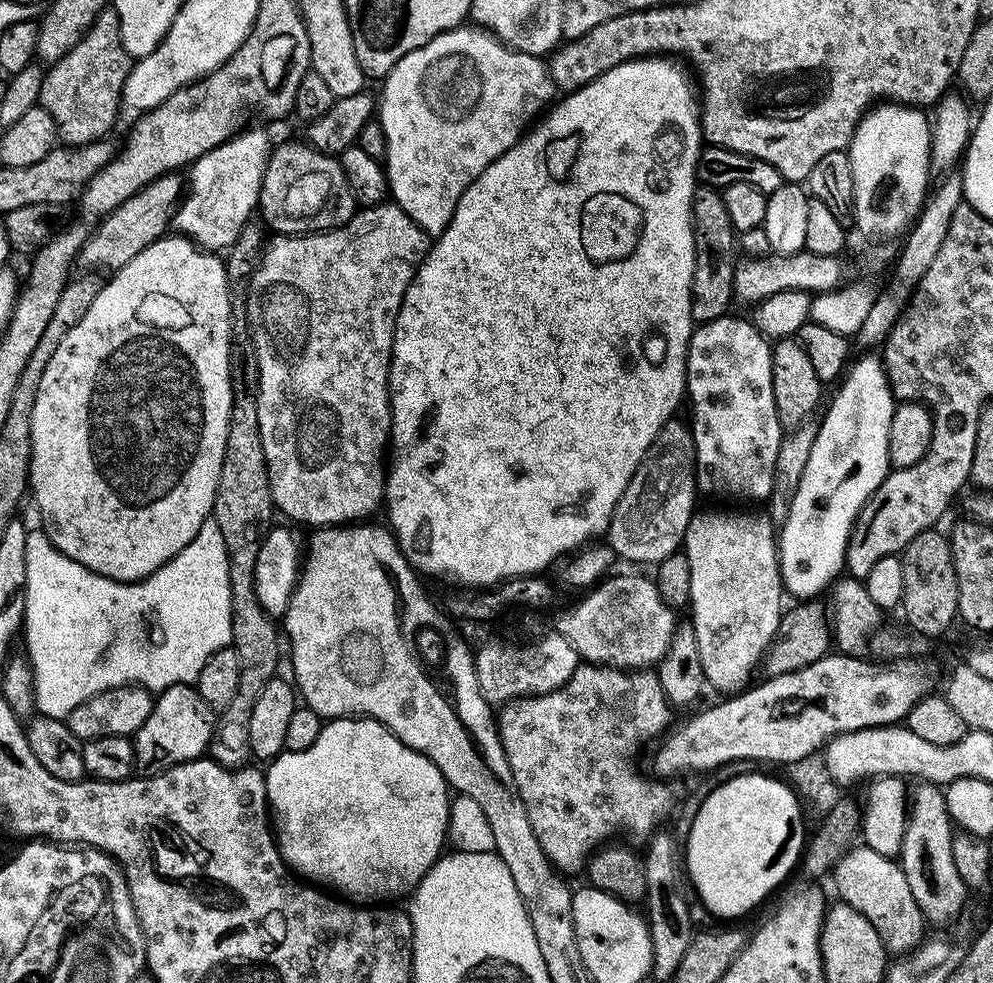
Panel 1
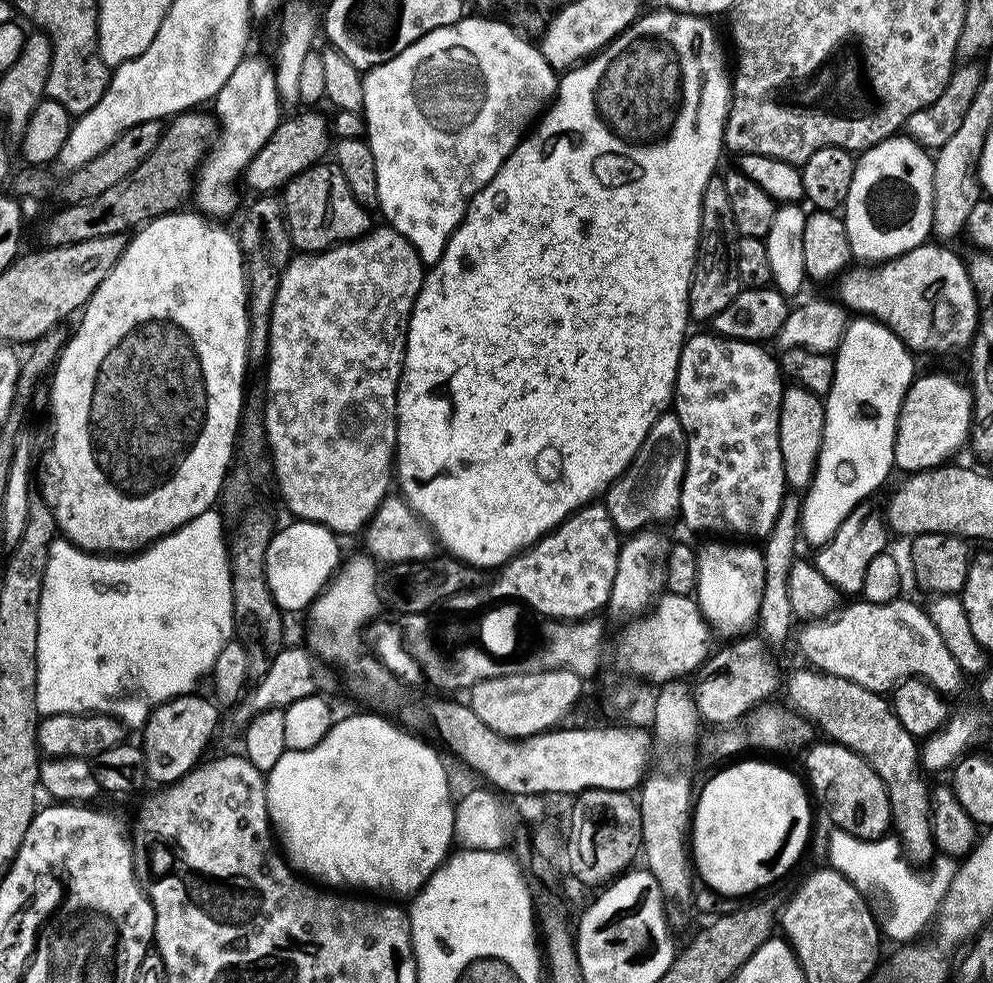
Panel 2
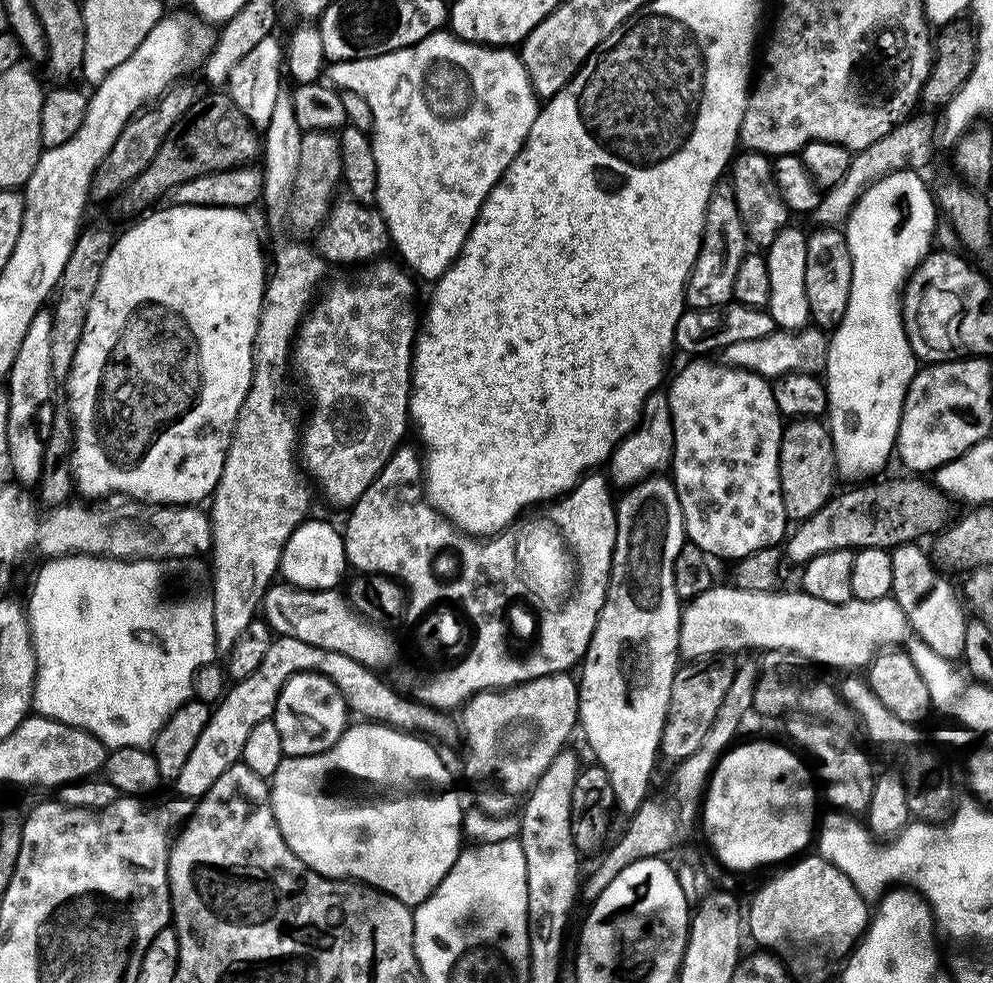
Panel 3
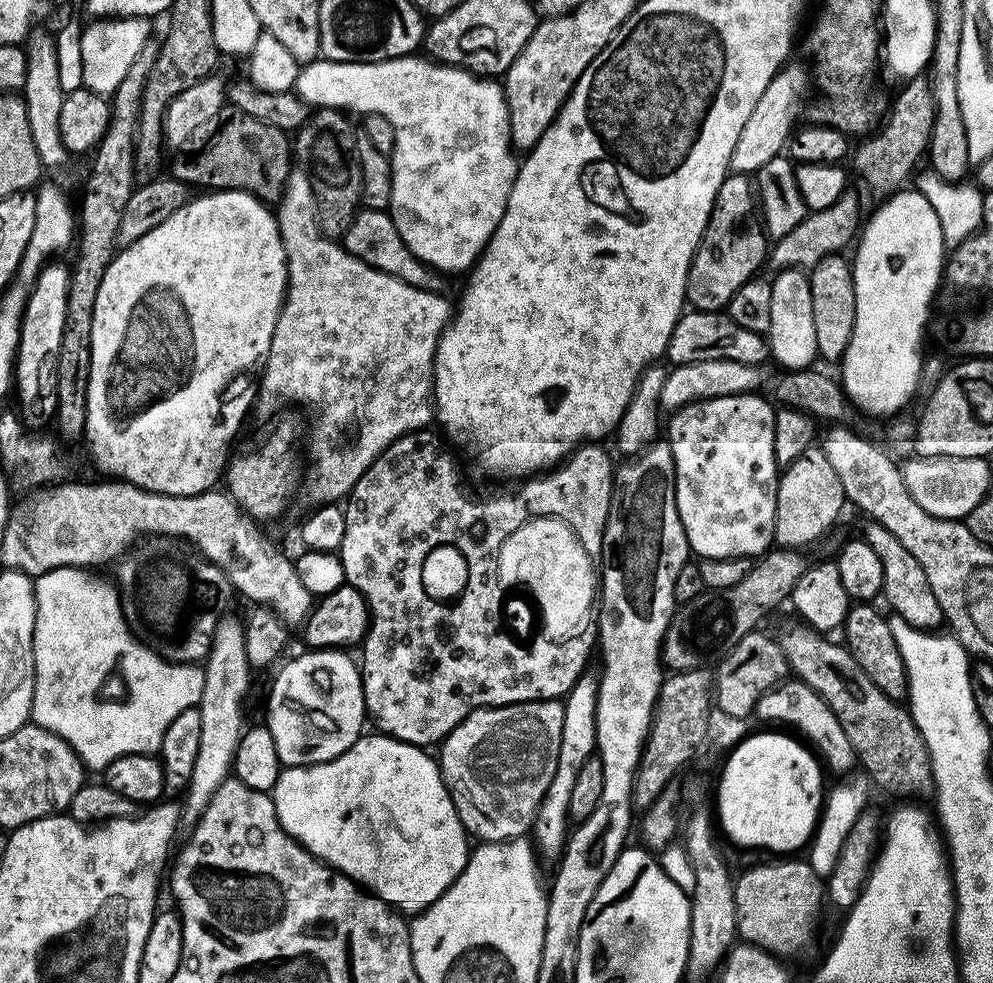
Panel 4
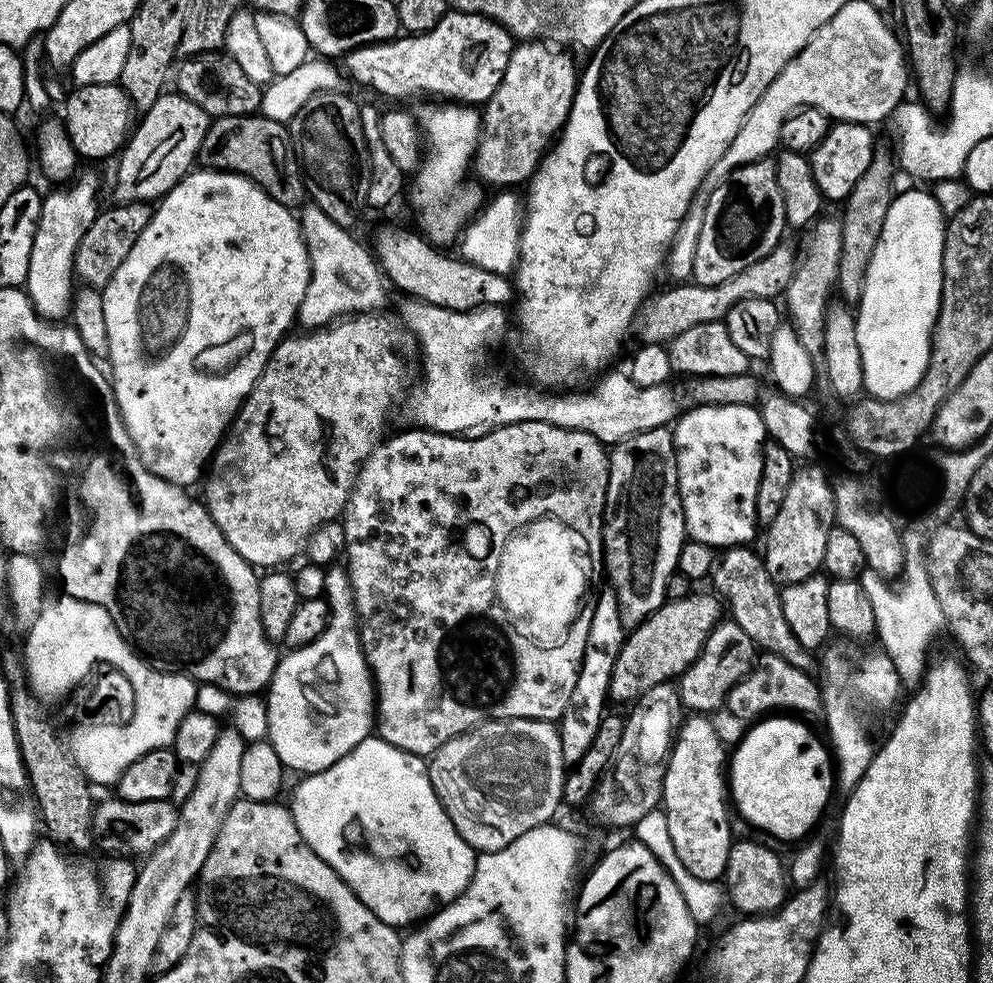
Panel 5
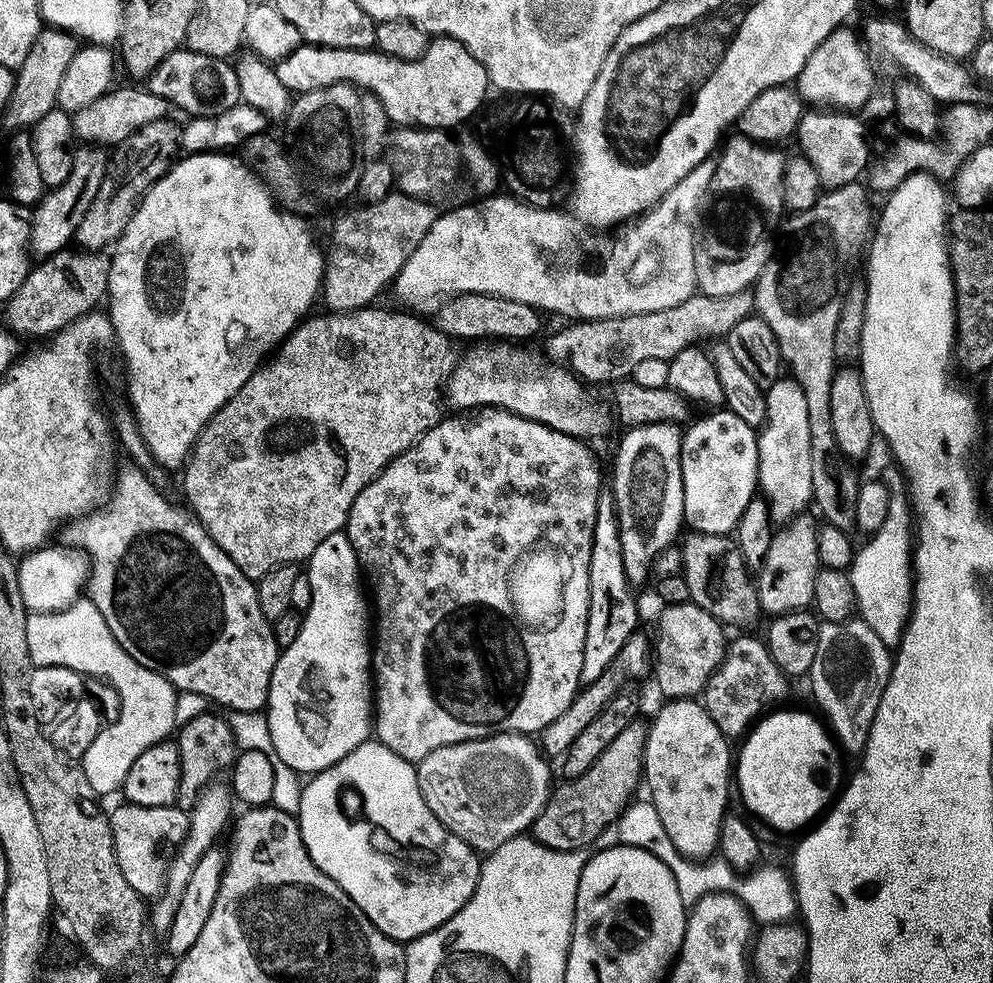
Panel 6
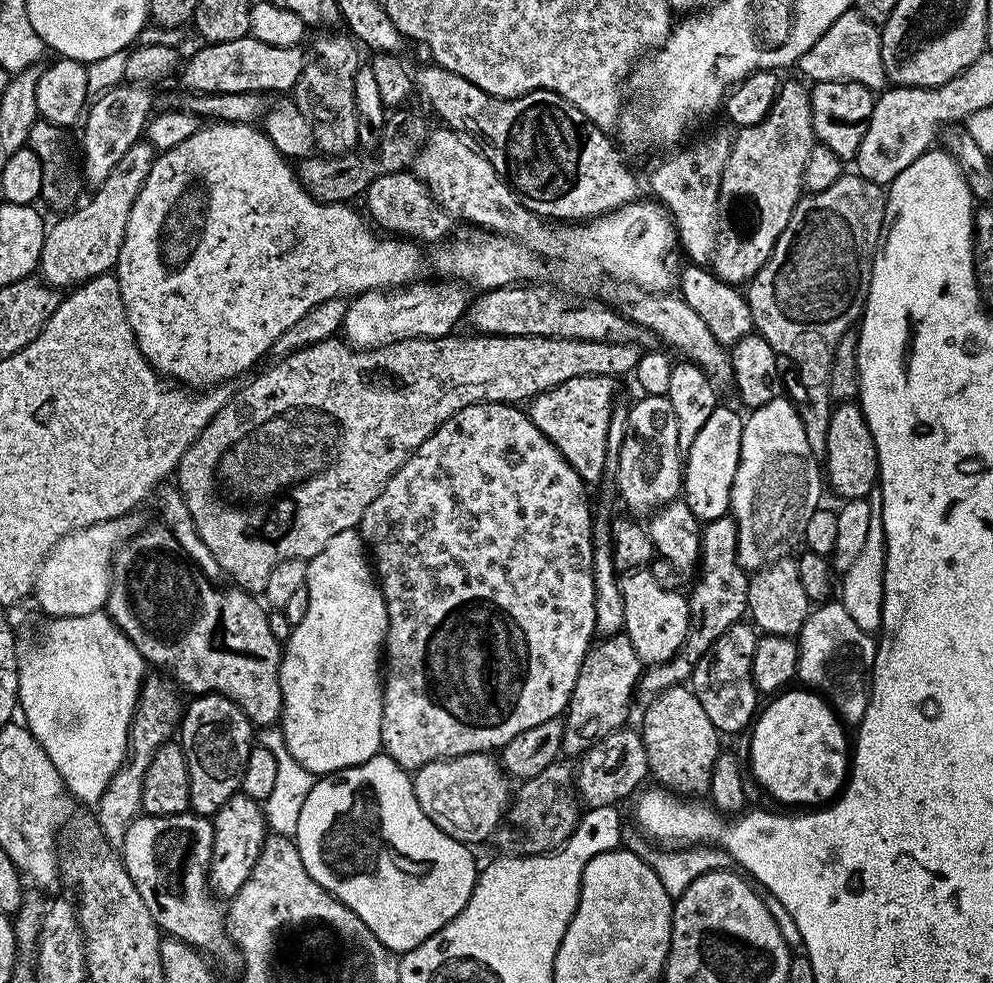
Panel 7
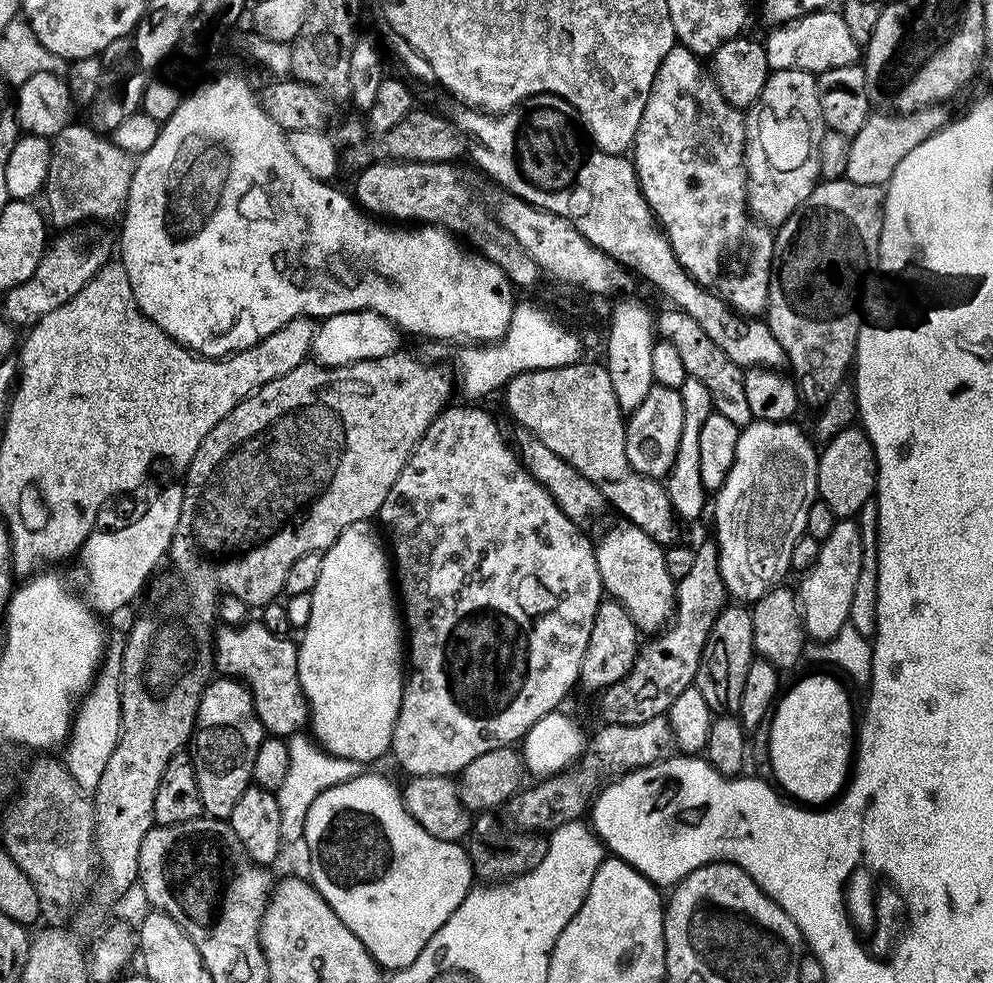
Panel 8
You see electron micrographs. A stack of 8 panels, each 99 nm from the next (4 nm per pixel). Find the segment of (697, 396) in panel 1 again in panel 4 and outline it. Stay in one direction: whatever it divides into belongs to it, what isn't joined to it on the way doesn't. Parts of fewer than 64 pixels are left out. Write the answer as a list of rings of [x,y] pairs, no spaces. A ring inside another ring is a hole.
[[[741,392],[740,395],[710,397],[695,400],[671,413],[672,421],[666,424],[666,442],[674,454],[674,470],[676,471],[676,505],[678,518],[682,518],[682,526],[686,530],[688,547],[693,553],[704,560],[734,560],[740,557],[759,558],[773,547],[776,531],[774,518],[776,517],[776,486],[778,483],[778,465],[774,458],[774,430],[776,429],[777,409],[763,395]]]

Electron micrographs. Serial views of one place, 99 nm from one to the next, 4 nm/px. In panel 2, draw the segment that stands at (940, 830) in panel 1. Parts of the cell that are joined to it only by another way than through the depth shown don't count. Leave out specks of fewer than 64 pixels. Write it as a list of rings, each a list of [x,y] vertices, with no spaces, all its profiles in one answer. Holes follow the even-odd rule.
[[[811,666],[803,667],[789,676],[787,673],[782,688],[787,707],[800,713],[819,731],[821,728],[829,741],[844,744],[850,751],[857,752],[876,771],[890,798],[892,828],[909,861],[916,866],[927,865],[934,856],[932,794],[930,784],[924,781],[926,776],[920,763],[917,737],[902,726],[889,701],[881,693],[866,690],[858,686],[858,682],[850,682],[829,672],[821,672]]]

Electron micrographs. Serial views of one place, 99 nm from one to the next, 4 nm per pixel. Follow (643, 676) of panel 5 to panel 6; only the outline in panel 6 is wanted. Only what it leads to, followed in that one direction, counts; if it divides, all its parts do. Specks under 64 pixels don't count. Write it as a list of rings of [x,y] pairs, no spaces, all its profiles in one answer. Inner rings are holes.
[[[635,631],[625,645],[618,650],[617,656],[602,676],[592,684],[583,685],[570,702],[570,706],[566,706],[566,710],[562,710],[562,714],[558,714],[558,718],[554,718],[550,726],[546,726],[539,732],[539,749],[549,761],[559,761],[568,753],[574,738],[578,738],[578,734],[582,734],[582,730],[586,730],[586,726],[590,726],[590,722],[602,712],[604,705],[609,704],[616,697],[617,692],[625,687],[624,680],[636,680],[647,672],[649,675],[650,665],[654,660],[654,644],[651,639],[648,641],[642,632]]]

